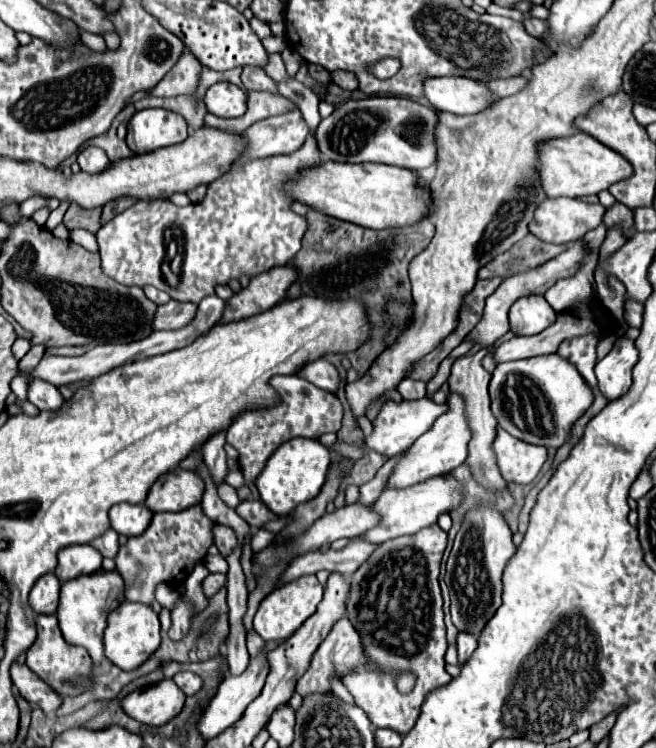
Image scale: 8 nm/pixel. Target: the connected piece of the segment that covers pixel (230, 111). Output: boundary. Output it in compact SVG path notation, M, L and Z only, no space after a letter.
M216 83L206 91L204 105L216 117L242 117L246 113L246 93L232 83Z

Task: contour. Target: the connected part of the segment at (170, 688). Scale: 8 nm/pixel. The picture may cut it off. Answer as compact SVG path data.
M162 679L154 685L136 689L122 699L122 709L132 719L146 725L164 725L176 717L184 705L186 695L174 685L172 679Z

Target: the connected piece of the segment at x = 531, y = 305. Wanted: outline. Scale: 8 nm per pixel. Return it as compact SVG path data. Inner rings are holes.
M542 295L520 297L510 307L510 329L514 335L536 335L556 321L556 311Z

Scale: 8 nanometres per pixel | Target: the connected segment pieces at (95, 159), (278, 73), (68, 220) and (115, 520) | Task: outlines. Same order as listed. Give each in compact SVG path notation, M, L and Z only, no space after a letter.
M84 147L78 153L78 165L82 171L86 173L100 173L102 169L106 169L110 165L106 153L100 147Z
M274 53L270 55L270 65L266 65L266 73L276 81L276 83L282 83L282 81L288 81L288 73L284 69L284 61L280 57L280 53Z
M70 205L64 213L64 225L68 231L72 229L86 229L90 233L96 233L100 229L100 211L102 209L78 209L78 205Z
M120 503L110 509L110 521L112 529L120 535L132 537L132 535L142 535L150 521L152 521L152 511L146 505L132 505L132 503Z

